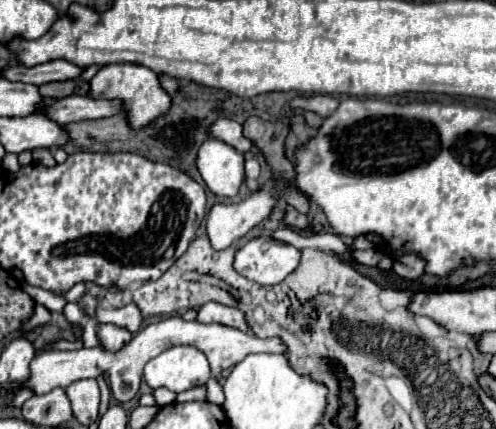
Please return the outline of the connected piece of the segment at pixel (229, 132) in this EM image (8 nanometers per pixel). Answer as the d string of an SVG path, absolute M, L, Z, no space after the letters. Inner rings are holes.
M217 118L209 128L207 128L209 134L213 134L215 138L219 140L225 140L229 146L237 148L239 152L249 152L251 150L251 140L247 140L241 132L241 124L235 122L235 120L229 120L229 118Z

